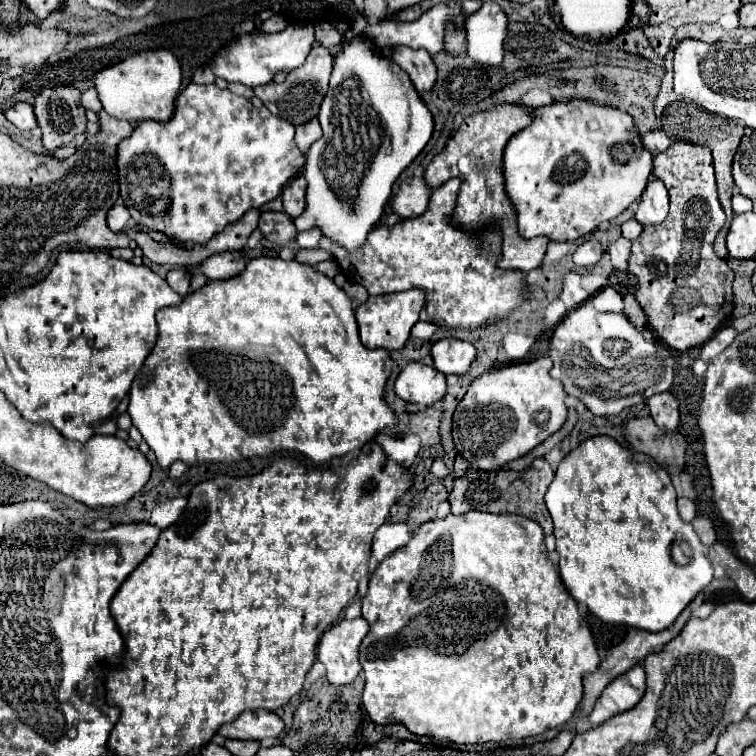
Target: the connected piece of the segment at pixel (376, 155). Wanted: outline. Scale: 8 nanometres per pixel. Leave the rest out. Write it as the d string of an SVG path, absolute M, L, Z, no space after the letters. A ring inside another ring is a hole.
M364 36L352 38L350 44L344 44L344 50L340 56L336 56L332 78L330 78L330 90L324 96L324 102L320 106L318 120L322 124L324 136L310 146L310 154L306 154L306 166L302 170L302 176L308 182L306 188L306 208L300 216L294 218L294 226L298 232L310 230L310 228L320 228L322 236L332 240L344 250L358 250L364 246L368 234L380 224L386 204L390 202L392 196L392 186L398 180L400 172L422 152L426 142L432 136L432 114L414 90L408 74L400 70L400 66L392 60L386 60L378 56L374 50L374 44L364 40ZM346 164L346 182L342 184L344 190L334 190L332 182L336 180L338 168L344 170ZM354 168L360 168L362 172L362 186L352 186L352 172ZM352 190L358 192L354 204L352 204Z

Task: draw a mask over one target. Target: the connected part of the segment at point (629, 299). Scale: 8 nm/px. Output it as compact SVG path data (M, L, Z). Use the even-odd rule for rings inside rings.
M632 294L624 296L624 314L636 328L644 328L644 324L646 324L644 310L640 308L640 304L636 302L636 298Z

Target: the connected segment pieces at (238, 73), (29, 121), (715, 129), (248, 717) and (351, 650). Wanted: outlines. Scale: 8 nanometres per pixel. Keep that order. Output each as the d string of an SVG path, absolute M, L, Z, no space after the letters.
M288 26L282 32L266 34L266 32L254 32L244 34L232 40L228 46L224 46L212 59L210 66L216 76L228 80L228 82L240 82L250 88L272 82L272 76L276 72L288 74L290 70L304 64L310 48L314 42L314 28L312 26Z
M18 102L18 104L10 106L4 114L20 130L34 130L38 126L34 112L32 112L32 104L28 104L28 102Z
M674 102L668 108L664 108L662 114L662 128L670 138L676 140L686 140L692 144L704 144L712 150L714 156L714 168L716 168L716 182L718 182L718 194L720 194L720 204L726 212L726 224L732 220L732 208L730 208L730 198L732 198L732 156L740 144L740 138L744 136L744 128L736 124L736 120L728 120L710 112L704 112L704 108L692 104L692 102Z
M264 710L244 712L238 720L224 724L224 728L220 728L220 734L226 738L258 740L258 742L266 738L278 738L282 732L284 732L282 718L274 712Z
M358 616L354 620L340 620L322 634L318 642L318 660L326 666L326 676L332 684L348 684L360 674L360 642L368 630L370 624Z

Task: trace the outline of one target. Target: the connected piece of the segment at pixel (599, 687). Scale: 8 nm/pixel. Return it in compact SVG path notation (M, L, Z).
M686 608L686 610L680 614L678 622L676 622L672 628L666 628L664 632L644 632L644 630L636 630L636 628L632 628L632 630L626 634L626 638L624 638L618 646L614 646L614 648L608 650L608 654L606 654L606 658L600 662L598 670L592 672L592 674L588 674L588 676L584 678L584 698L582 698L582 702L580 702L580 712L582 712L582 714L590 714L592 708L594 708L596 698L602 694L602 690L604 690L614 678L622 676L626 670L630 670L632 666L636 666L638 660L642 660L646 654L658 652L660 646L668 644L668 642L680 632L680 628L684 626L684 622L686 622L688 618L690 618L690 608Z

